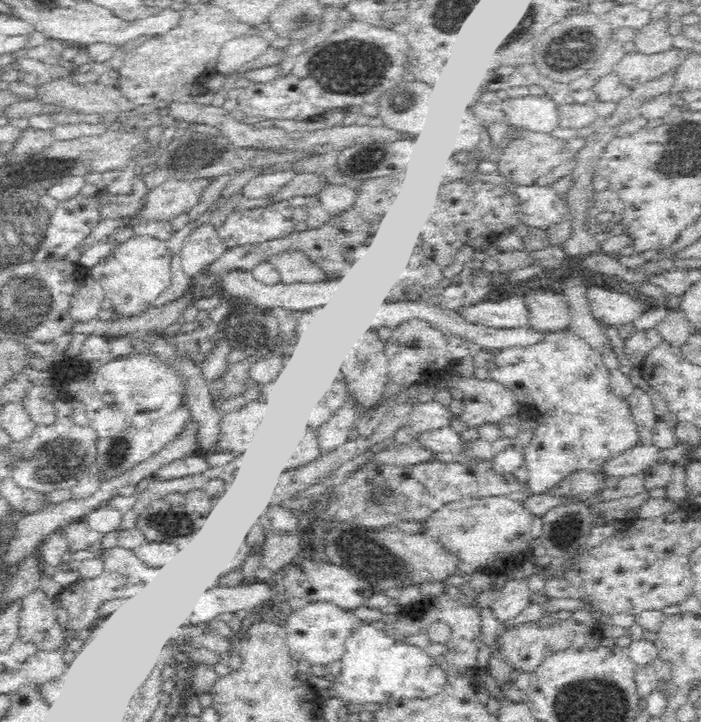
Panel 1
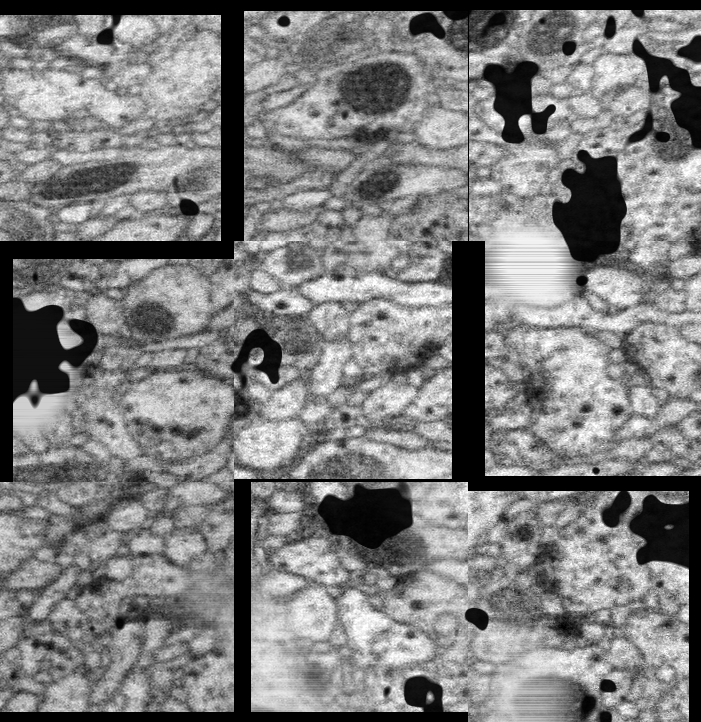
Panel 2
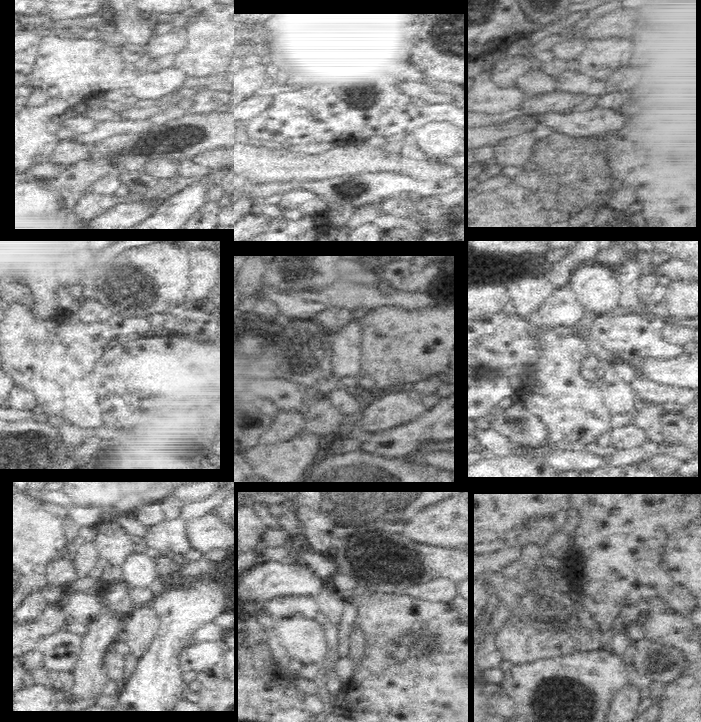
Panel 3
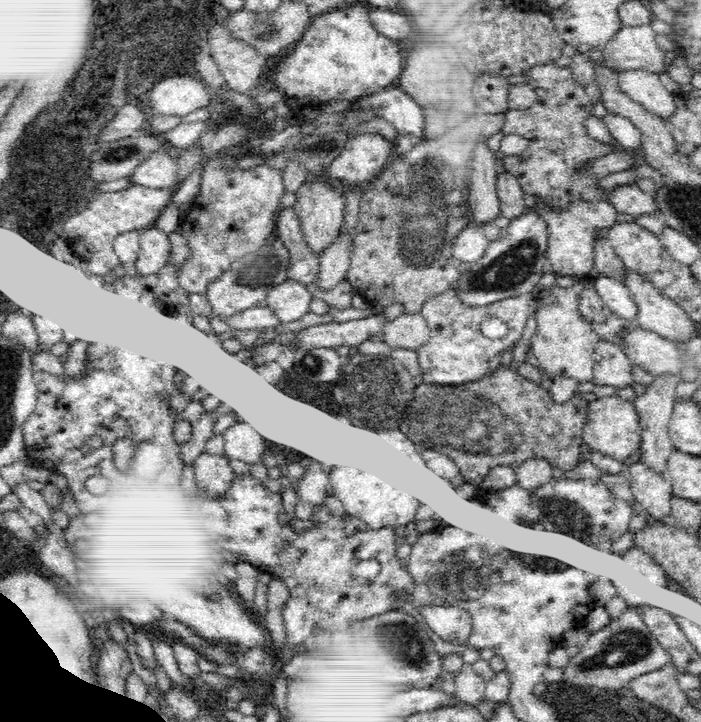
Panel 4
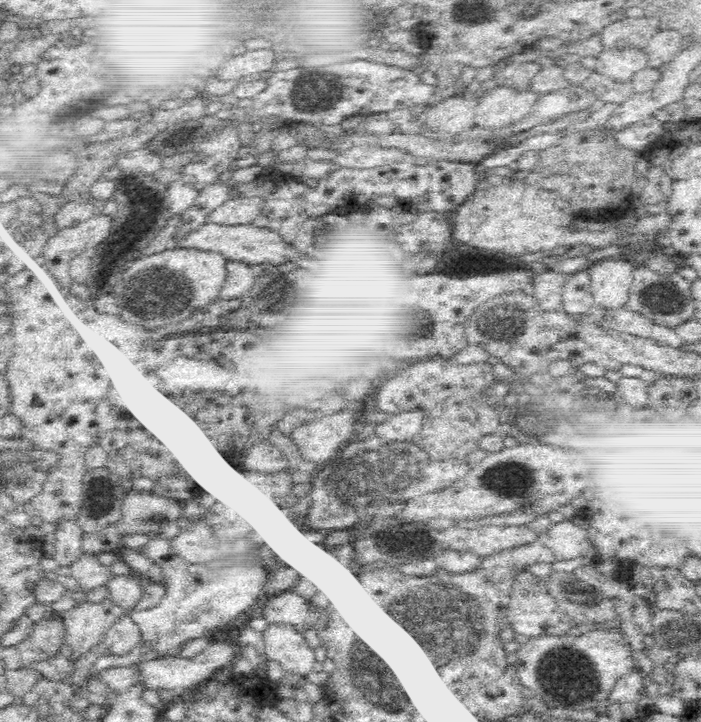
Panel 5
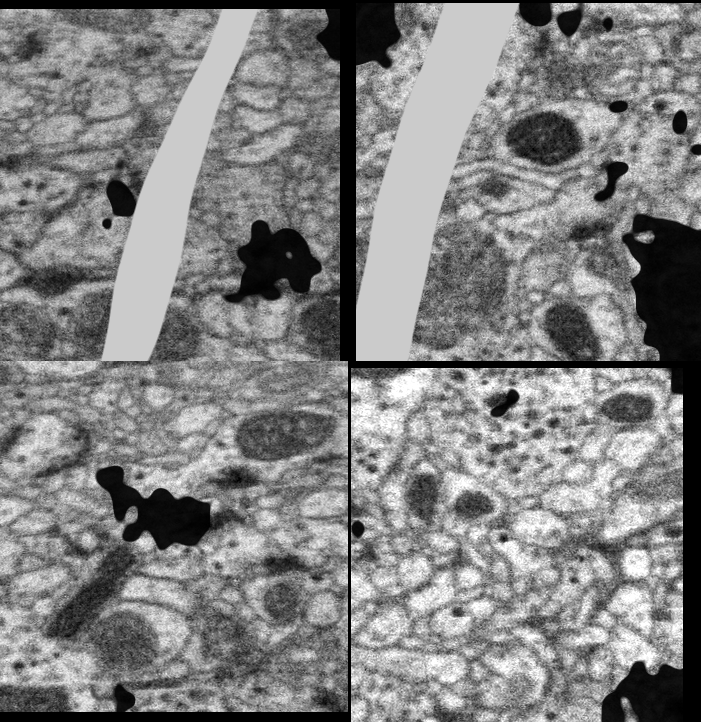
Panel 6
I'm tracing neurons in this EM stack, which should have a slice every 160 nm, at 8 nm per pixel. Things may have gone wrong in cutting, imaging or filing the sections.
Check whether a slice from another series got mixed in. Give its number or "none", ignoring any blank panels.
4

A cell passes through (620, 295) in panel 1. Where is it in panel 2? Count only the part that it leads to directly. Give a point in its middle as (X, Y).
(620, 289)

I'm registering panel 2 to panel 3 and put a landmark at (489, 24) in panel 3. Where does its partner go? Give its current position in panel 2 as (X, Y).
(497, 48)

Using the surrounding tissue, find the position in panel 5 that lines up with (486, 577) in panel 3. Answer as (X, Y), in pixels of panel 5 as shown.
(492, 555)

